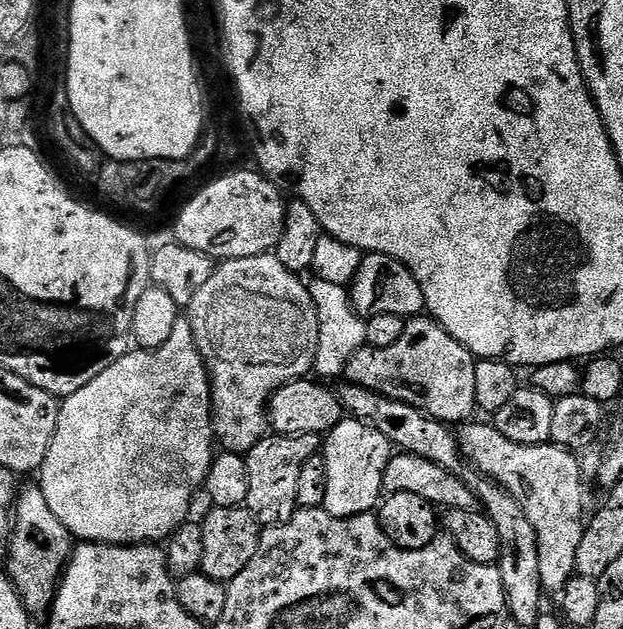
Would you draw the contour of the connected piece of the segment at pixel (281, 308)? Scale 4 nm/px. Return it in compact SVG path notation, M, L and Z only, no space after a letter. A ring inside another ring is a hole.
M276 254L265 256L253 256L252 258L236 258L235 260L221 261L215 267L212 278L200 286L188 305L188 319L194 331L194 341L198 343L198 353L206 361L207 369L210 373L210 403L212 405L212 415L214 418L214 434L220 441L221 447L227 452L245 454L252 450L263 438L268 435L268 405L270 397L276 390L280 390L285 384L291 384L294 380L309 377L314 372L314 363L318 357L318 343L320 342L320 322L316 314L316 306L312 302L312 294L307 281L299 273L290 272L287 266L281 262Z

